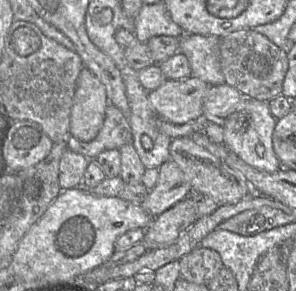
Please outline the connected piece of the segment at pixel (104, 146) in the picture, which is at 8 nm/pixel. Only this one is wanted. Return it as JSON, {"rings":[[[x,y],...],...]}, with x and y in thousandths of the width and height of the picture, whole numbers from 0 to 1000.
{"rings":[[[365,361],[331,464],[304,488],[267,485],[240,464],[226,485],[226,512],[318,550],[341,522],[402,512],[446,485],[446,450],[429,405],[392,364]]]}

